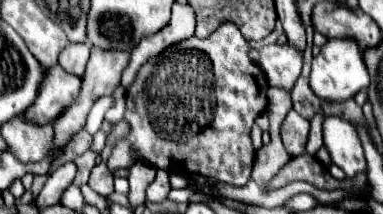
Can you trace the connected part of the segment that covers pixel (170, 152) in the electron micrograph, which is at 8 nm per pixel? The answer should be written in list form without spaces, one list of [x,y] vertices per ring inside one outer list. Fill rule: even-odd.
[[[222,24],[208,38],[186,38],[160,56],[150,58],[126,92],[126,114],[130,134],[118,140],[108,170],[134,164],[130,148],[138,150],[138,160],[182,176],[206,176],[232,186],[244,186],[254,164],[250,138],[252,106],[254,120],[266,108],[266,80],[258,64],[248,58],[248,42],[234,24]]]

